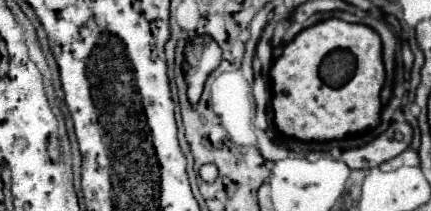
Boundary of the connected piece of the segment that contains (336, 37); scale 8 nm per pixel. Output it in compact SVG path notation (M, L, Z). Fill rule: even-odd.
M327 19L303 29L271 67L275 125L281 133L301 141L341 140L379 125L381 87L385 67L381 39L367 25ZM323 61L323 81L319 65Z

